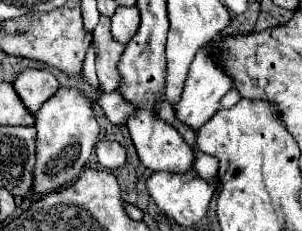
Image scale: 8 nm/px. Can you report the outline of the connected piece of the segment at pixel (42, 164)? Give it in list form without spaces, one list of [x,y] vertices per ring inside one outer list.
[[[59,88],[59,92],[51,96],[51,100],[47,100],[35,114],[37,118],[37,124],[35,124],[37,162],[35,162],[35,188],[33,188],[35,194],[55,192],[63,188],[63,184],[73,182],[81,174],[85,162],[89,160],[99,140],[97,138],[99,124],[95,122],[91,106],[93,106],[93,100],[83,92],[75,88]]]

